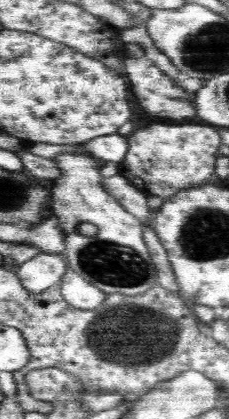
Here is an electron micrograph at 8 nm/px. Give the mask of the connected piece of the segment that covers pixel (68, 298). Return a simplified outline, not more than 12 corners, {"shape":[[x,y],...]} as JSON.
{"shape":[[68,266],[58,285],[73,308],[96,310],[107,293]]}

